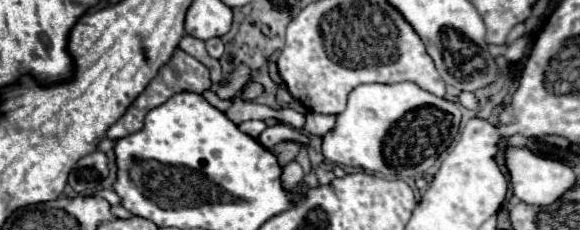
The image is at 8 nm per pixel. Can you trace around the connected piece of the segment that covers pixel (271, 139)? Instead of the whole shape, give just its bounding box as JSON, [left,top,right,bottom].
[259,125,307,149]

